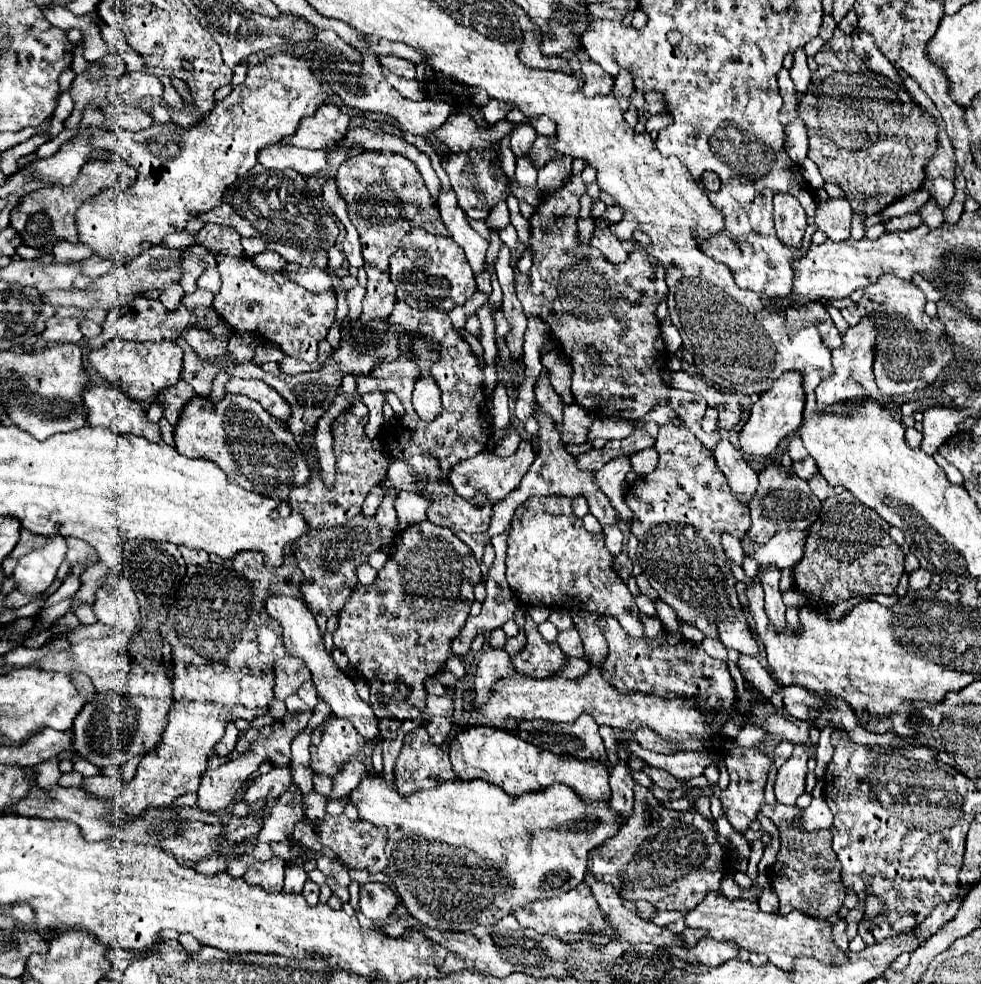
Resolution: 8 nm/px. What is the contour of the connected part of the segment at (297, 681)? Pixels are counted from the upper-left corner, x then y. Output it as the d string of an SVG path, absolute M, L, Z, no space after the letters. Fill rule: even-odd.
M284 656L280 660L274 662L274 676L276 676L276 684L274 684L274 696L284 700L290 694L296 694L298 688L312 678L310 668L306 666L306 662L302 658L296 656Z

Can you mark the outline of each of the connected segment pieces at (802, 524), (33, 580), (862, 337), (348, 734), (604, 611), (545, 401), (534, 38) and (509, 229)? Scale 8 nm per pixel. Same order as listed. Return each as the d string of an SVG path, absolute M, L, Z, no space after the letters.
M768 466L764 472L760 472L758 494L750 504L752 528L740 540L740 546L746 554L746 548L750 548L750 544L768 542L768 538L772 538L778 530L806 530L816 522L818 514L820 514L820 500L810 492L806 480L798 478L796 474L784 472L780 466Z
M52 534L48 536L46 546L24 554L12 574L16 590L28 596L38 596L44 592L54 582L56 572L66 558L66 550L66 540L60 534Z
M868 318L860 320L856 326L850 326L846 330L846 334L842 336L842 346L832 350L832 366L834 372L824 378L818 388L816 388L816 404L820 410L836 404L836 402L852 402L854 398L860 400L868 400L874 398L880 404L886 404L888 400L878 392L876 382L874 382L874 374L872 374L872 356L874 356L874 338L876 338L876 328L872 326L872 322Z
M332 716L326 720L322 742L318 744L316 754L312 754L310 766L318 774L334 776L346 758L358 756L364 746L366 742L362 742L362 736L350 726L350 722Z
M534 496L516 508L508 538L506 579L510 589L528 606L564 608L570 612L580 632L584 654L592 666L602 668L608 646L598 620L612 616L624 630L640 638L642 622L636 618L636 604L626 584L612 570L612 556L604 544L604 534L590 534L582 520L574 516L572 500L562 496Z
M542 370L540 378L536 380L534 394L536 394L536 402L540 404L540 410L550 414L558 424L562 424L562 408L564 408L564 404L562 404L560 396L554 392L554 388L550 386L546 370Z
M523 32L523 44L518 52L520 61L529 68L560 70L558 58L548 58L540 52L540 36L537 32Z
M508 224L504 230L500 230L500 238L510 248L510 252L516 254L516 260L520 260L522 252L518 252L518 236L516 236L516 230L512 224Z

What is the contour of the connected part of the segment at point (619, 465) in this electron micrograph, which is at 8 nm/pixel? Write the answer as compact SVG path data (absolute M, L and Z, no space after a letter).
M620 456L616 460L610 460L606 466L602 466L600 470L594 472L594 484L610 498L610 502L618 510L622 522L630 522L632 520L632 512L624 504L624 492L620 488L624 478L626 478L626 474L630 470L632 468L630 468L628 456Z

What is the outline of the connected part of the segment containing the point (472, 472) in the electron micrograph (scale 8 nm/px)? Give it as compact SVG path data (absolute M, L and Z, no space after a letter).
M520 440L518 450L512 456L508 456L508 458L498 458L492 452L480 452L478 456L474 456L474 458L470 458L466 462L456 464L450 470L450 482L452 482L454 490L456 490L456 494L458 496L464 496L466 500L472 500L476 492L482 492L484 490L486 500L490 504L496 504L502 498L506 498L506 494L510 494L512 490L516 490L520 486L520 480L524 478L526 470L534 462L534 458L536 458L536 454L532 450L530 440Z

